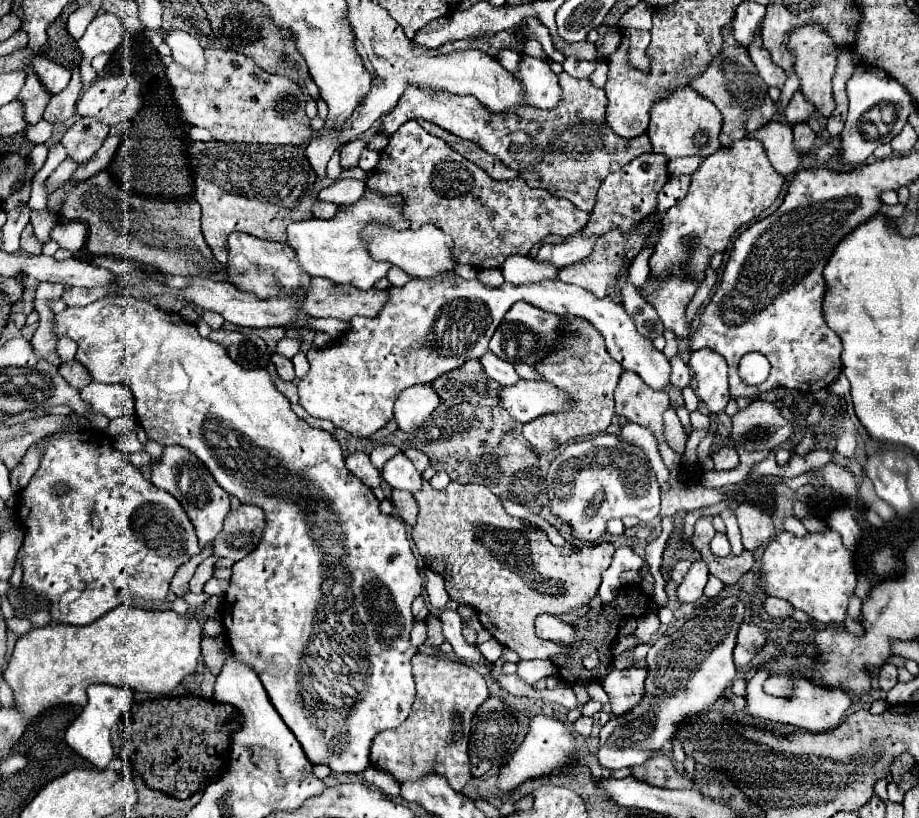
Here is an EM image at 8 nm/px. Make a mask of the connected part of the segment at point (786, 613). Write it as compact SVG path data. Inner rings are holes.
M768 597L768 603L766 603L766 613L772 615L772 617L790 617L792 615L792 607L788 601L782 601L782 599L774 599L774 597Z

